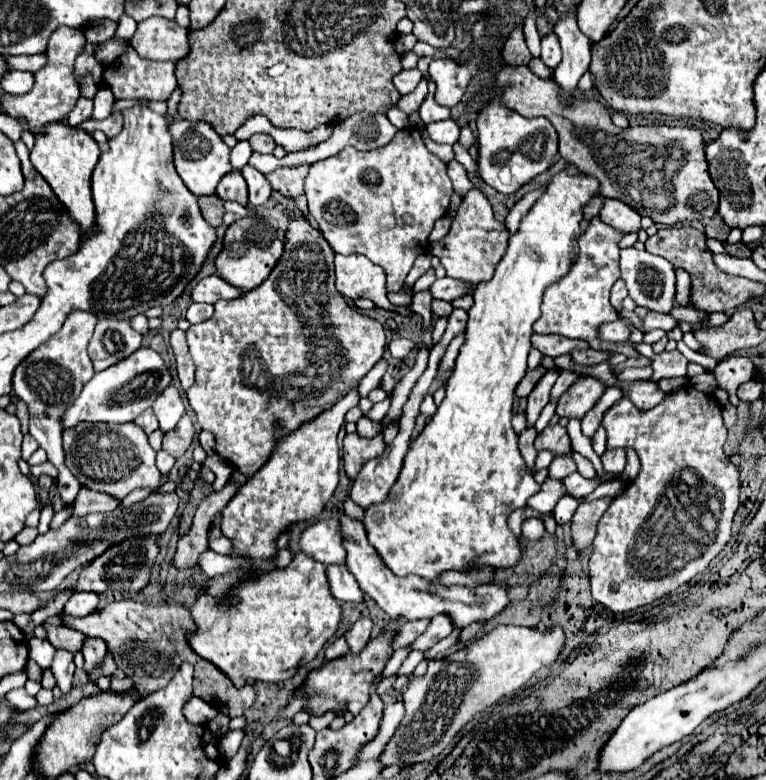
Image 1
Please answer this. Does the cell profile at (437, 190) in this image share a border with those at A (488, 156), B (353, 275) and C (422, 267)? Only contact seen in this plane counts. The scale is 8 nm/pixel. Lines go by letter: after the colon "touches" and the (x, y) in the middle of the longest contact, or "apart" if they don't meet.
A: apart
B: touches (371, 261)
C: touches (412, 266)

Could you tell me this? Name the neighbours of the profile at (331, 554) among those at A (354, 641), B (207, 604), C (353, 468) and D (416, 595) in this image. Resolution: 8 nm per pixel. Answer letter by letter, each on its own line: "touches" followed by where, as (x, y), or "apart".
A: apart
B: touches (313, 558)
C: apart
D: touches (341, 540)

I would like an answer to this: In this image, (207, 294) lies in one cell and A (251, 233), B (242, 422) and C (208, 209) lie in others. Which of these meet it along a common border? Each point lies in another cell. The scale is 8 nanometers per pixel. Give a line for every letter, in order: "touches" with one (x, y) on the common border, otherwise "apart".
A: touches (228, 283)
B: touches (228, 299)
C: apart

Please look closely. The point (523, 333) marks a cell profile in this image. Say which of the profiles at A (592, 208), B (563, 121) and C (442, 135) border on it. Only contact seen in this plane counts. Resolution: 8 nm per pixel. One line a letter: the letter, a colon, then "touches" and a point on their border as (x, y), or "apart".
A: touches (585, 204)
B: touches (593, 177)
C: apart

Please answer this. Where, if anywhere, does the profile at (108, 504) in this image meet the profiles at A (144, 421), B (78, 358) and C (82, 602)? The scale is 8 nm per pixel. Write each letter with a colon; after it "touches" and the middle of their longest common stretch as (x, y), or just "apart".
A: apart
B: touches (75, 496)
C: apart

